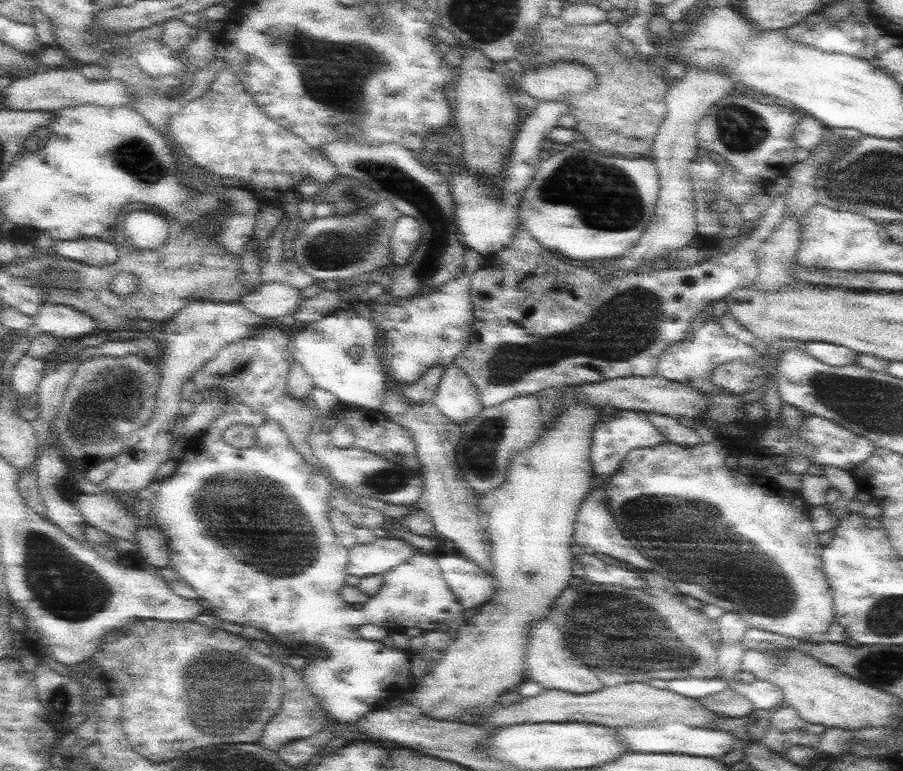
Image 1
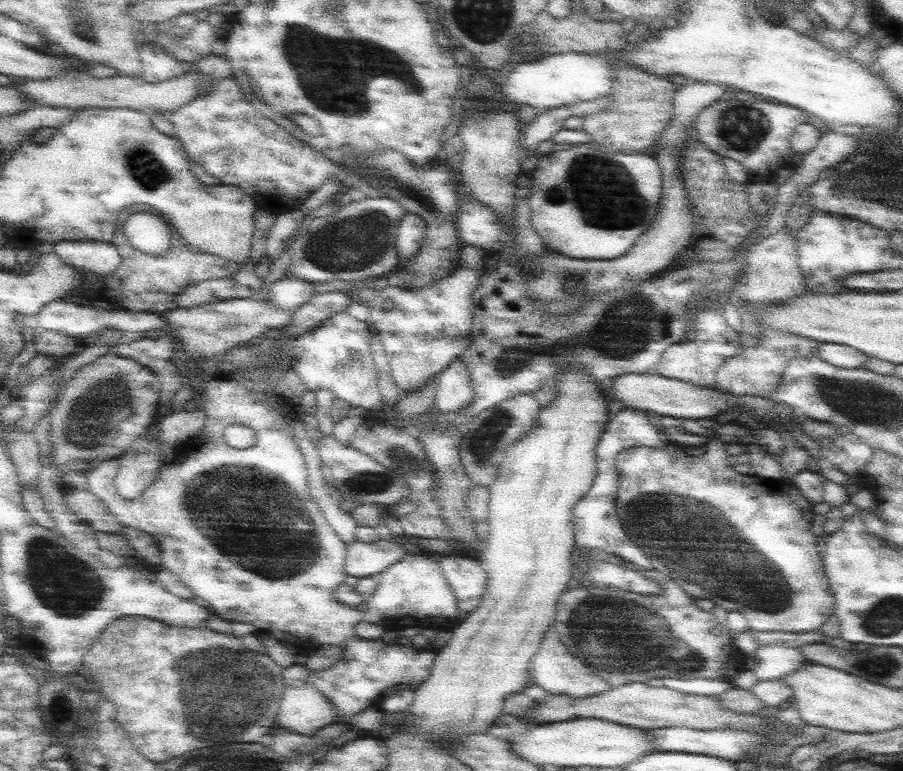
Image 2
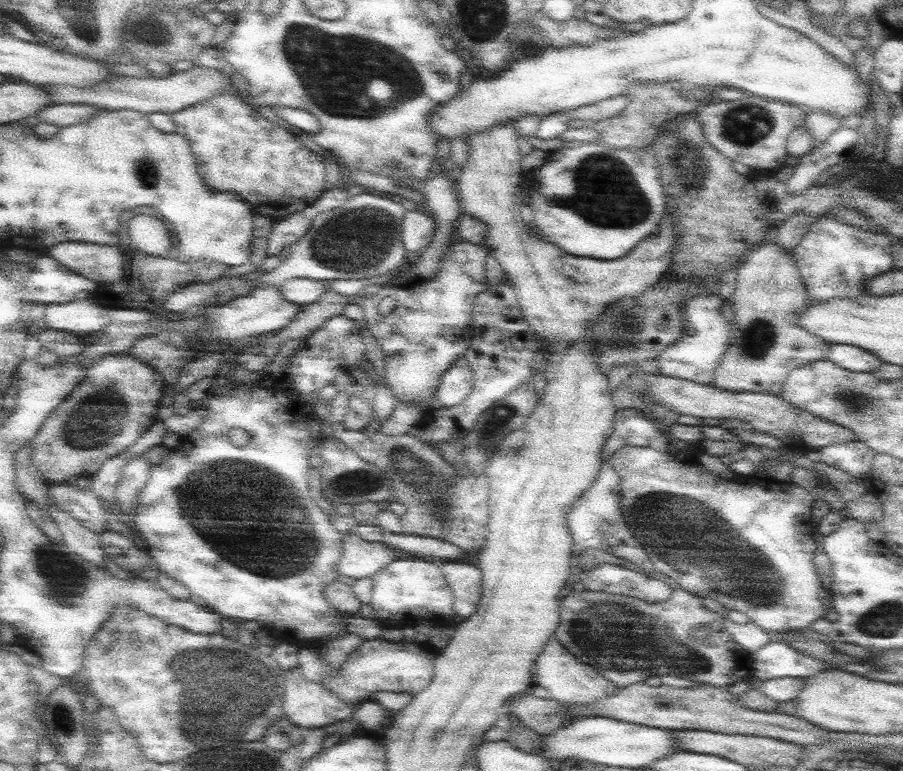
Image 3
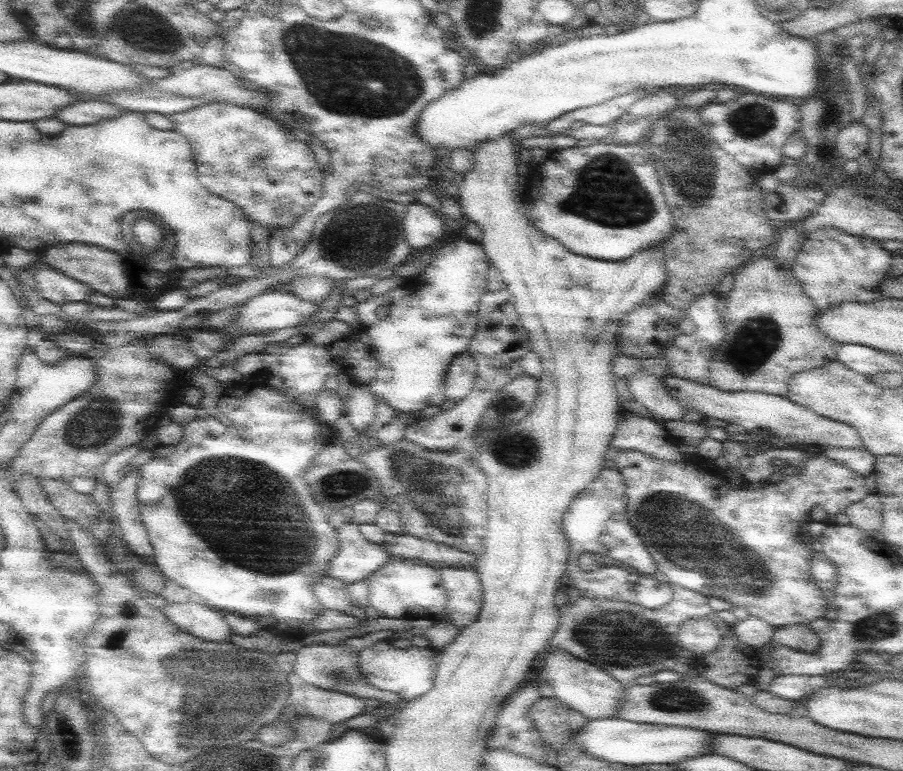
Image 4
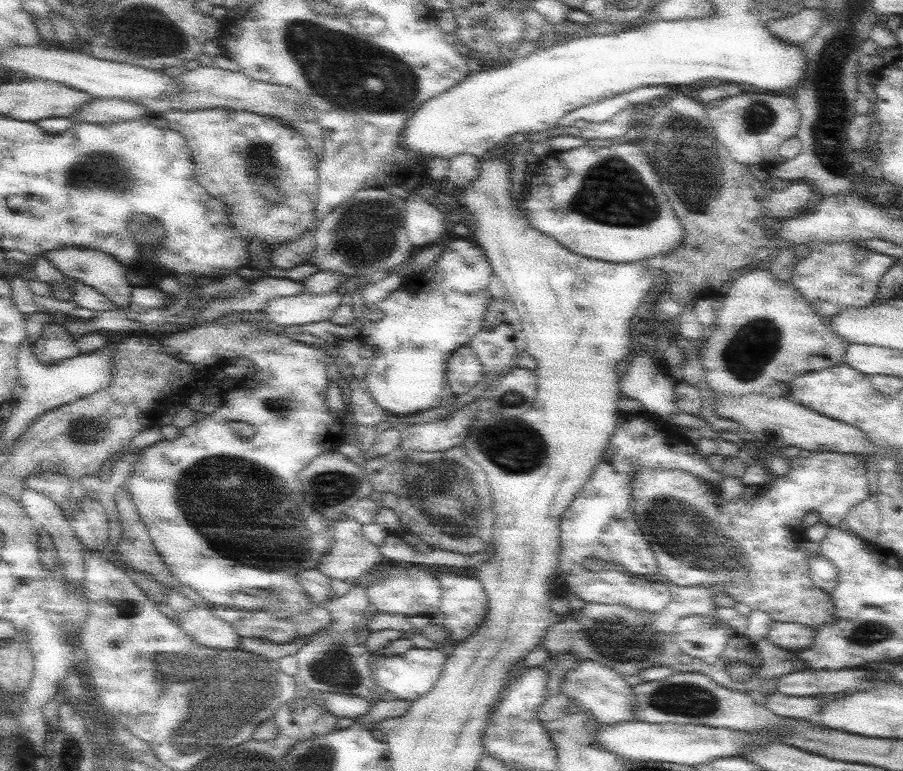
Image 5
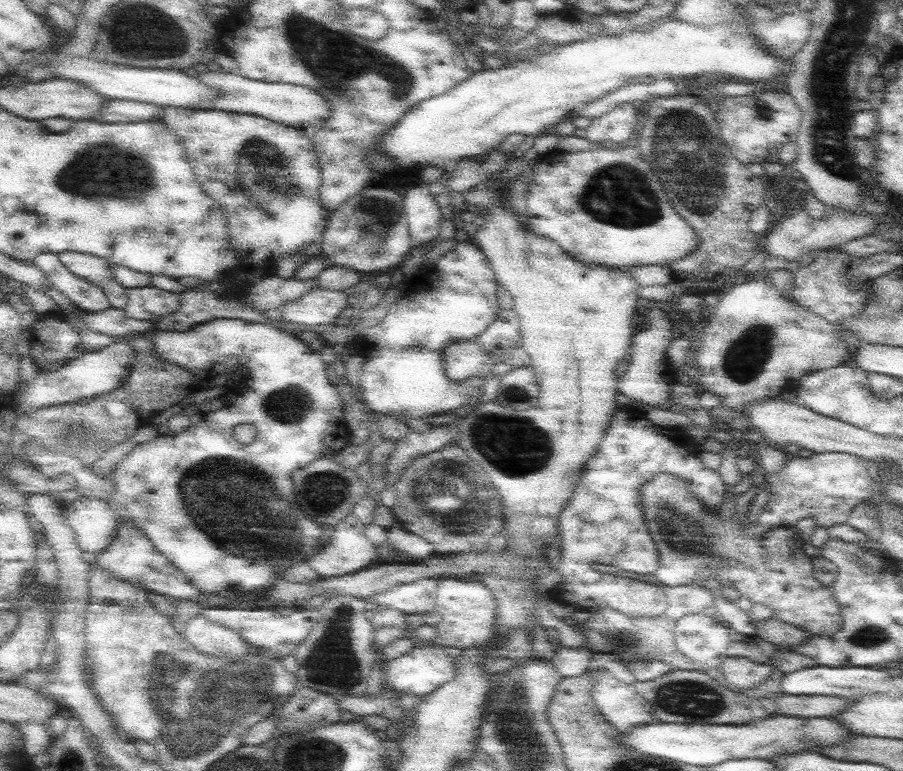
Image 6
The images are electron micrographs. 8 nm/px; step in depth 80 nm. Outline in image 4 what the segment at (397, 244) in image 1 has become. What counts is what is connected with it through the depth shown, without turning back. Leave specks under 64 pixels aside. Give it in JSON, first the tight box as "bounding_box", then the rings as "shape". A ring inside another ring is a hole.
{"bounding_box":[403,202,448,254],"shape":[[[413,202],[407,206],[403,220],[406,240],[414,254],[433,245],[448,231],[444,219],[432,207]]]}

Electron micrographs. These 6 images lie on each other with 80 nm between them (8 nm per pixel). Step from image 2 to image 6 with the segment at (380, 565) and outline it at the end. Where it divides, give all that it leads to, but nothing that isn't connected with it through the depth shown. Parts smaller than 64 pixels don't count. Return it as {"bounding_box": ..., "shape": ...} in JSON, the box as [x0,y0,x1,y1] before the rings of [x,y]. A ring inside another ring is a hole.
{"bounding_box":[307,513,378,579],"shape":[[[350,513],[334,526],[334,532],[328,544],[322,546],[307,563],[322,579],[326,579],[358,574],[363,568],[374,565],[377,556],[378,547],[365,535],[365,525]]]}

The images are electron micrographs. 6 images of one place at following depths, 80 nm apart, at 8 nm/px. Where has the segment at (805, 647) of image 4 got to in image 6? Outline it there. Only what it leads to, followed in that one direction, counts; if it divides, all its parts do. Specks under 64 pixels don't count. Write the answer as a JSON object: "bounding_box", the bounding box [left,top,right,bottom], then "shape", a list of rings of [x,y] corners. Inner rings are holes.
{"bounding_box":[756,616,811,648],"shape":[[[774,616],[756,624],[756,632],[758,632],[759,638],[774,645],[790,648],[801,645],[811,637],[809,632],[792,624],[782,622]]]}

